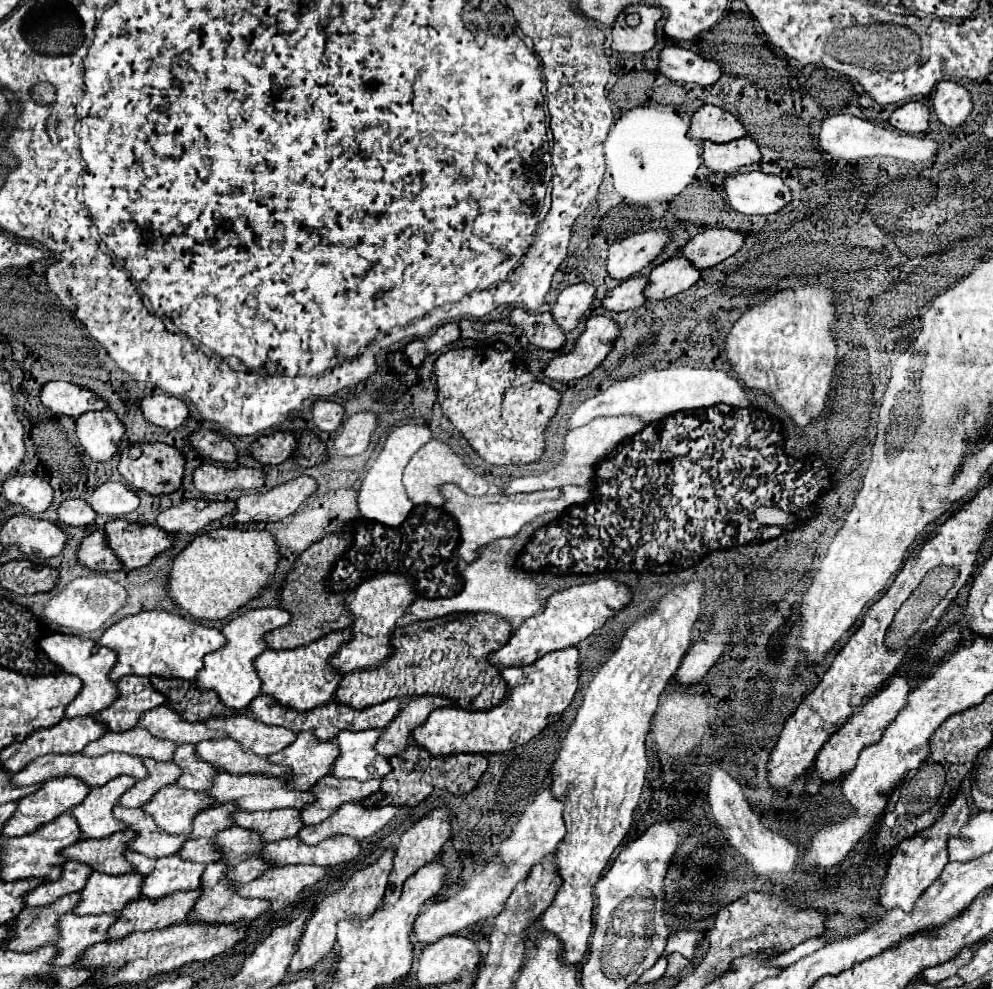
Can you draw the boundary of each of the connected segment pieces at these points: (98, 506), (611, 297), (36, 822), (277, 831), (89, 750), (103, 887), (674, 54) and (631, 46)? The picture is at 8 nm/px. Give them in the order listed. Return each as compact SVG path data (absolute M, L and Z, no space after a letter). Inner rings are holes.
M102 483L94 489L88 503L98 515L116 517L132 513L140 505L140 499L130 487L122 483Z
M642 275L630 277L606 293L606 297L600 301L600 309L606 309L606 311L638 309L646 301L646 297L642 295L644 287L646 287L646 277Z
M58 777L58 779L48 779L42 783L42 787L26 797L22 797L18 801L18 809L14 811L14 815L4 823L2 827L2 839L6 837L16 837L16 835L26 835L32 833L36 827L52 821L54 817L62 815L64 811L68 811L72 805L78 805L86 795L88 795L90 787L82 785L82 781L74 779L74 777Z
M280 809L280 811L234 811L232 813L234 825L256 831L264 843L280 841L286 837L294 837L298 829L302 827L302 821L298 821L296 809Z
M132 727L122 733L106 733L98 741L88 743L82 749L84 757L98 757L108 751L122 753L118 749L124 749L128 755L138 755L138 757L152 757L156 761L170 761L170 753L174 753L174 745L170 741L152 737L146 729L142 727Z
M90 873L84 889L80 891L80 901L72 909L74 915L100 915L118 913L128 901L142 897L138 893L138 877L134 873L106 875Z
M670 45L660 51L658 73L676 81L676 83L698 83L712 85L720 77L720 67L714 61L708 61L692 51Z
M628 5L612 25L612 49L620 53L646 53L656 43L656 21L662 17L662 11L658 7L646 7L646 5ZM626 13L638 13L640 25L630 27L624 21Z

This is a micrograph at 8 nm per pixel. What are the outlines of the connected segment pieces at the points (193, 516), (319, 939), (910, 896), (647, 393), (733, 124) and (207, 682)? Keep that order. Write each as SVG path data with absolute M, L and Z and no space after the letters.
M188 499L176 507L164 509L158 515L156 525L166 533L196 533L210 521L228 513L234 513L234 503Z
M388 847L382 851L380 859L364 869L356 869L348 881L344 881L344 885L330 893L320 905L316 905L316 911L314 915L308 919L306 923L306 929L302 933L302 939L298 943L298 951L294 953L292 957L292 963L290 963L290 971L296 973L296 971L302 971L302 969L310 969L314 963L318 963L326 953L332 951L334 943L336 943L336 923L340 919L346 919L346 917L370 917L370 913L374 913L374 909L378 909L378 905L382 903L384 899L384 893L386 893L386 887L388 887L388 875L392 871L392 865L394 865L394 857L396 857L396 849L394 847Z
M958 795L944 809L942 817L934 821L932 827L920 831L914 837L904 839L898 845L898 849L892 853L888 873L884 877L882 891L880 891L880 903L884 905L884 909L894 909L894 907L902 907L904 911L912 909L914 901L924 893L924 889L930 887L930 883L934 883L940 877L944 865L948 863L948 837L950 837L950 833L956 835L962 829L962 825L966 825L968 819L970 819L970 805L964 795Z
M668 367L660 371L636 373L628 379L616 381L610 389L582 401L574 415L568 419L568 429L590 423L600 415L634 415L634 417L666 417L676 411L690 411L726 403L732 407L746 407L750 401L742 385L720 369L694 369L694 367Z
M702 105L692 115L692 125L688 129L690 139L710 139L716 143L726 143L744 137L742 123L728 111L716 105Z
M264 607L264 609L250 609L232 621L228 621L222 627L222 635L226 637L226 645L220 647L218 651L212 651L204 657L204 667L196 675L194 683L202 691L216 691L218 699L236 711L242 711L254 697L260 695L260 679L254 671L254 657L258 657L264 649L264 633L286 625L290 619L284 609L280 607Z

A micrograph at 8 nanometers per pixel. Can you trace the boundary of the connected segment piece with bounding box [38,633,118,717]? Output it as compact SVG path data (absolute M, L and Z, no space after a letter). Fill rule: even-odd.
M50 633L42 639L38 639L38 645L44 649L44 653L50 657L52 663L56 663L60 669L64 669L70 675L76 675L82 679L82 691L66 705L66 717L84 717L102 711L106 705L110 705L116 695L116 683L110 681L108 673L116 663L116 653L108 647L98 645L92 639L82 639L76 635L62 635L62 633Z

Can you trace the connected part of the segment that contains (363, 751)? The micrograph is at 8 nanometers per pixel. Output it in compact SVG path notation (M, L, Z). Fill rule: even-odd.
M340 731L336 741L340 745L340 753L332 763L332 777L346 779L382 779L390 773L390 763L386 757L378 755L374 749L374 741L378 739L378 731Z

